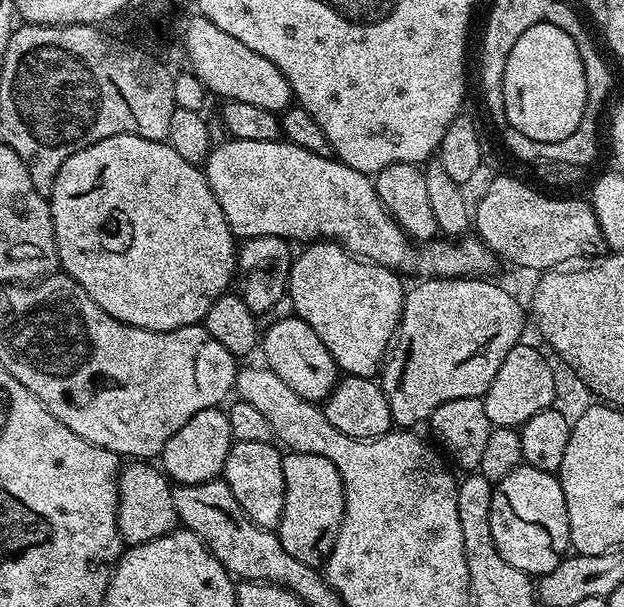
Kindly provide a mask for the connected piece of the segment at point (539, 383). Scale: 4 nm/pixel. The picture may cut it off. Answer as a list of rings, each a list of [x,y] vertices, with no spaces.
[[[522,343],[505,355],[505,363],[501,363],[489,391],[482,396],[485,413],[495,427],[522,427],[537,411],[552,408],[553,399],[553,371],[538,348]]]

